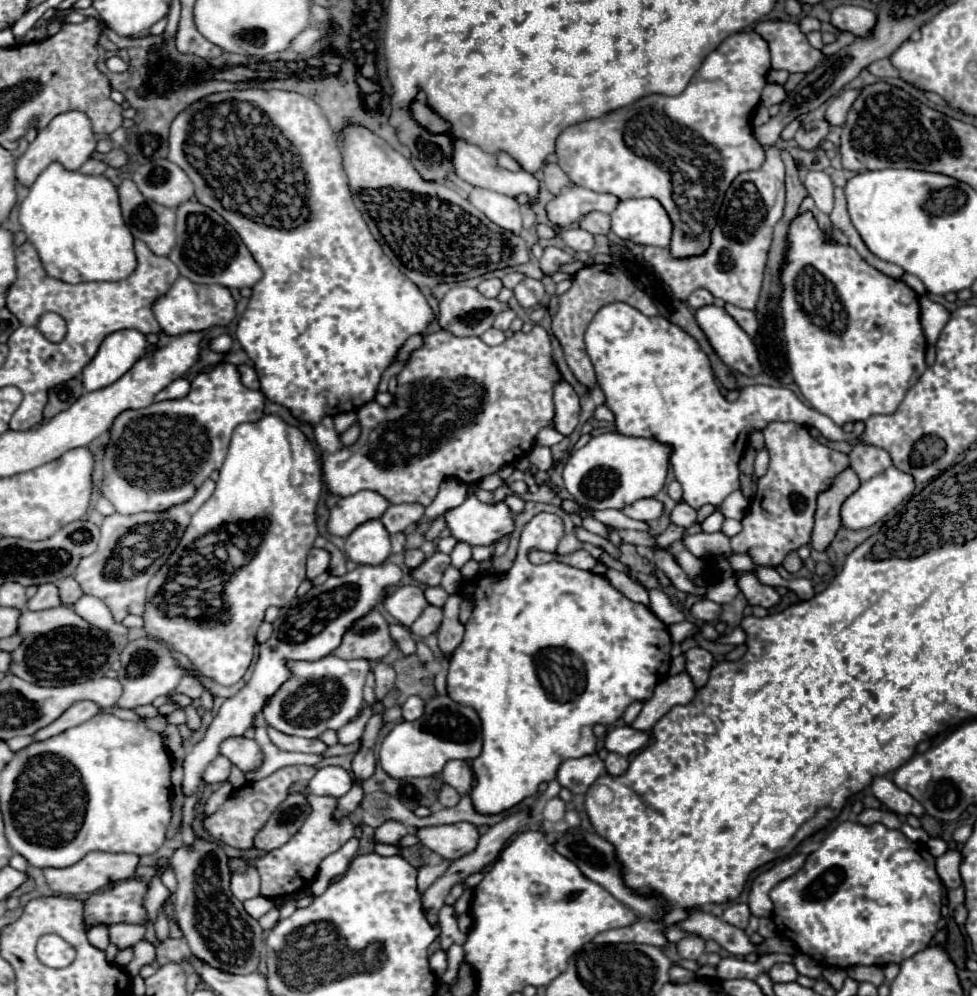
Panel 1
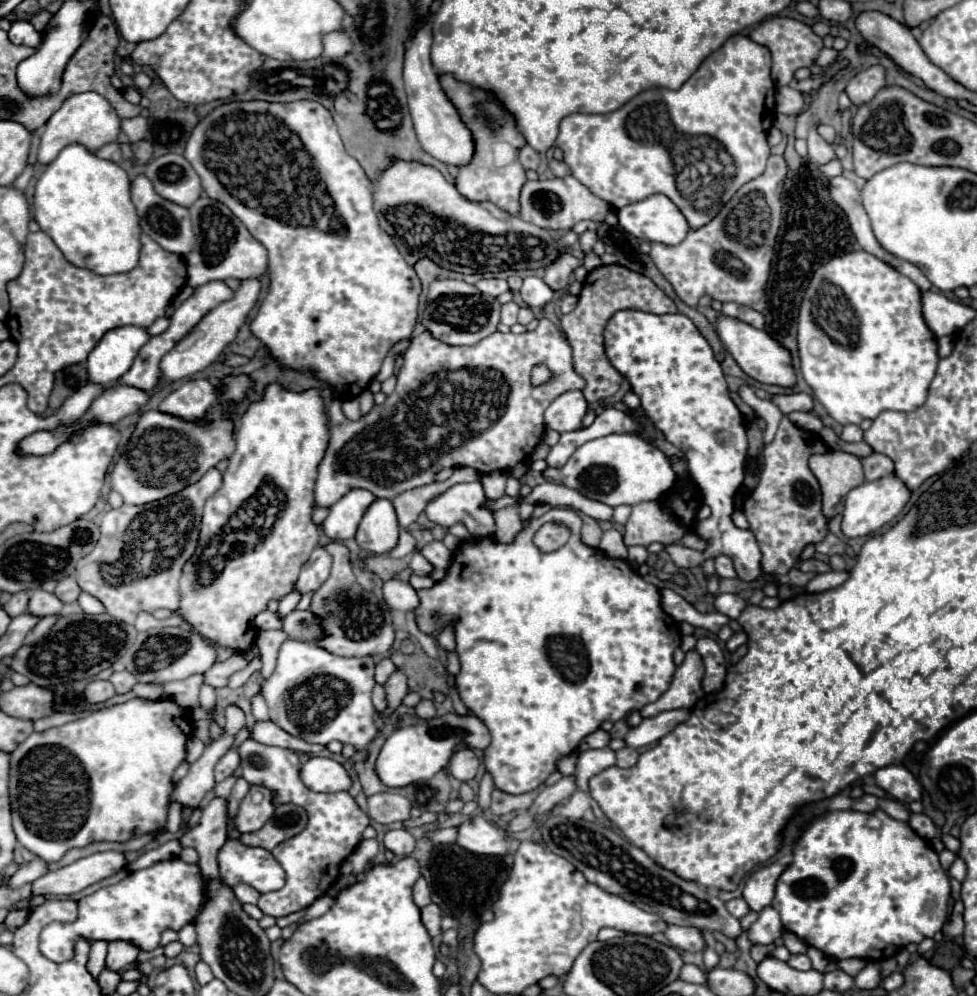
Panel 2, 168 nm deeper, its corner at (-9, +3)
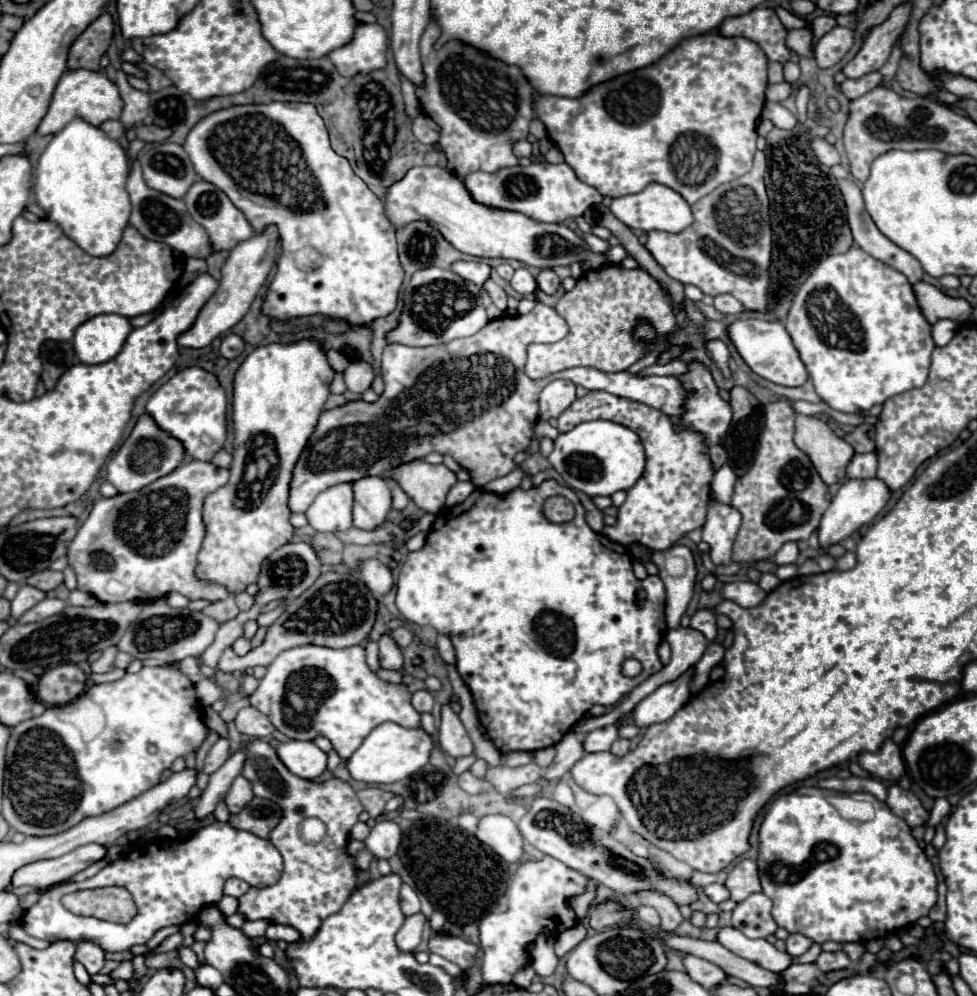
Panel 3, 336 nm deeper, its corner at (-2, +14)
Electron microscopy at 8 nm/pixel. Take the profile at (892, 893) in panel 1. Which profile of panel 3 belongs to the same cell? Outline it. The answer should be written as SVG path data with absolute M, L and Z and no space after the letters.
M798 787L796 791L788 793L788 795L780 795L768 809L762 825L760 825L760 831L758 831L758 859L756 859L756 865L758 865L758 877L760 877L760 883L762 883L762 891L764 895L768 895L772 899L772 917L774 921L778 923L778 927L786 929L788 933L802 933L806 937L810 937L814 943L822 945L826 941L840 941L840 943L846 943L846 941L858 941L858 943L866 943L870 939L876 939L876 937L886 937L890 935L894 929L902 929L902 927L908 927L912 925L914 921L918 921L920 917L928 915L930 907L936 903L936 875L934 875L934 869L932 869L932 863L926 859L924 851L918 847L916 839L912 837L910 833L910 827L906 825L904 819L896 817L886 803L882 801L876 801L876 797L872 797L870 793L860 793L860 799L864 801L870 801L876 809L876 817L872 821L850 821L850 819L844 819L830 803L828 803L828 793L826 789L818 789L818 787Z

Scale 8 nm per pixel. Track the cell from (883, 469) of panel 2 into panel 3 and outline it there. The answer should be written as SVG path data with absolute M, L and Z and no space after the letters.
M876 453L854 455L848 465L848 477L850 479L872 479L876 477L876 467L878 467Z

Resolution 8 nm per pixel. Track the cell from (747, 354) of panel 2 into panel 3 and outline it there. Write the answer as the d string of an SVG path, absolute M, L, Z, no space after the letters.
M742 319L742 321L732 323L728 327L728 333L730 333L730 339L734 341L738 353L742 355L742 359L760 377L764 377L776 385L784 385L784 387L802 387L808 381L808 371L806 371L804 363L800 361L800 355L792 343L792 337L782 323L762 321L762 319Z

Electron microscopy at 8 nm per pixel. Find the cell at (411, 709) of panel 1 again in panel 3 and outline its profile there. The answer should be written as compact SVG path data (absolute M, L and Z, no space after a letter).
M416 691L416 693L412 695L412 705L414 705L414 709L420 711L420 713L432 711L434 699L432 699L432 695L430 695L428 691Z

